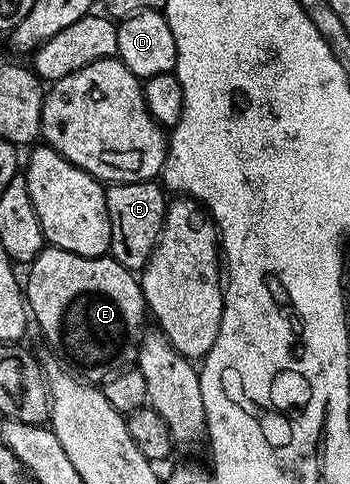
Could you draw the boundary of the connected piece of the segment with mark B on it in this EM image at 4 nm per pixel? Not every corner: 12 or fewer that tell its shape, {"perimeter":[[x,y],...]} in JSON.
{"perimeter":[[151,180],[105,188],[108,255],[144,269],[167,196]]}

